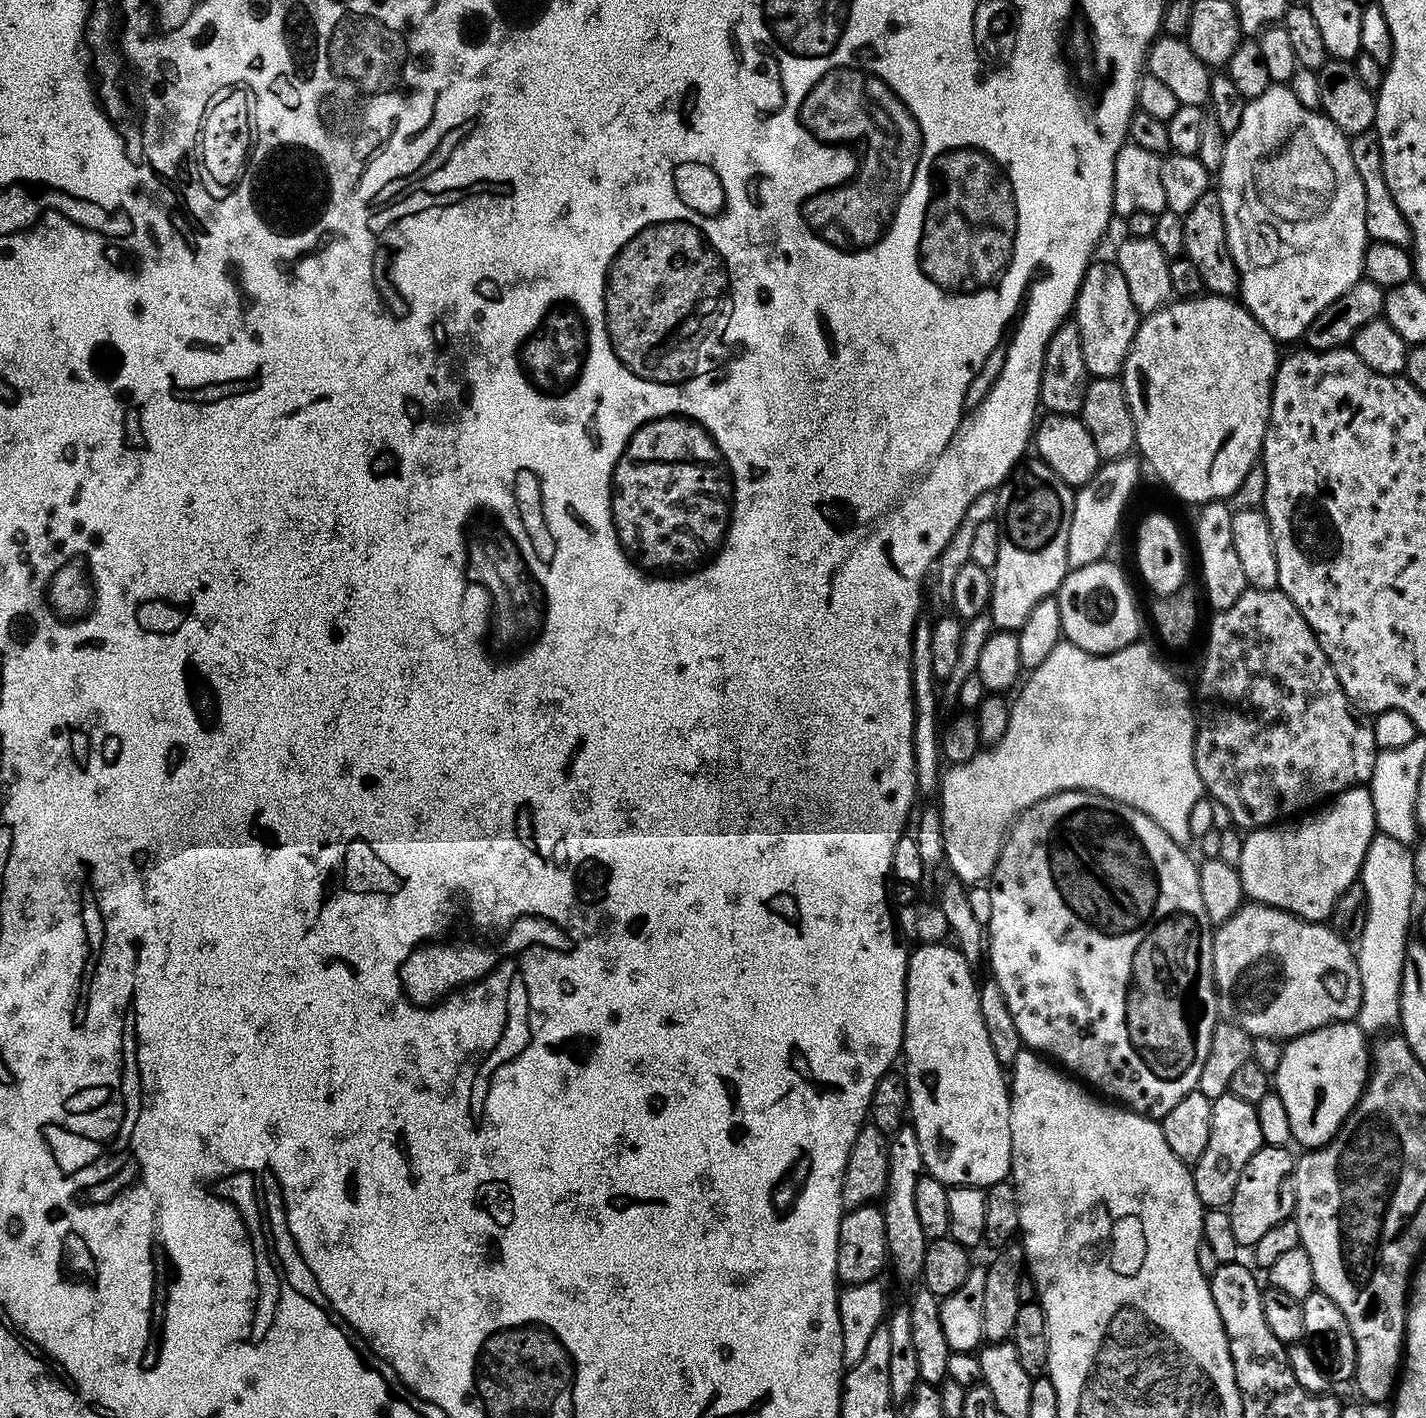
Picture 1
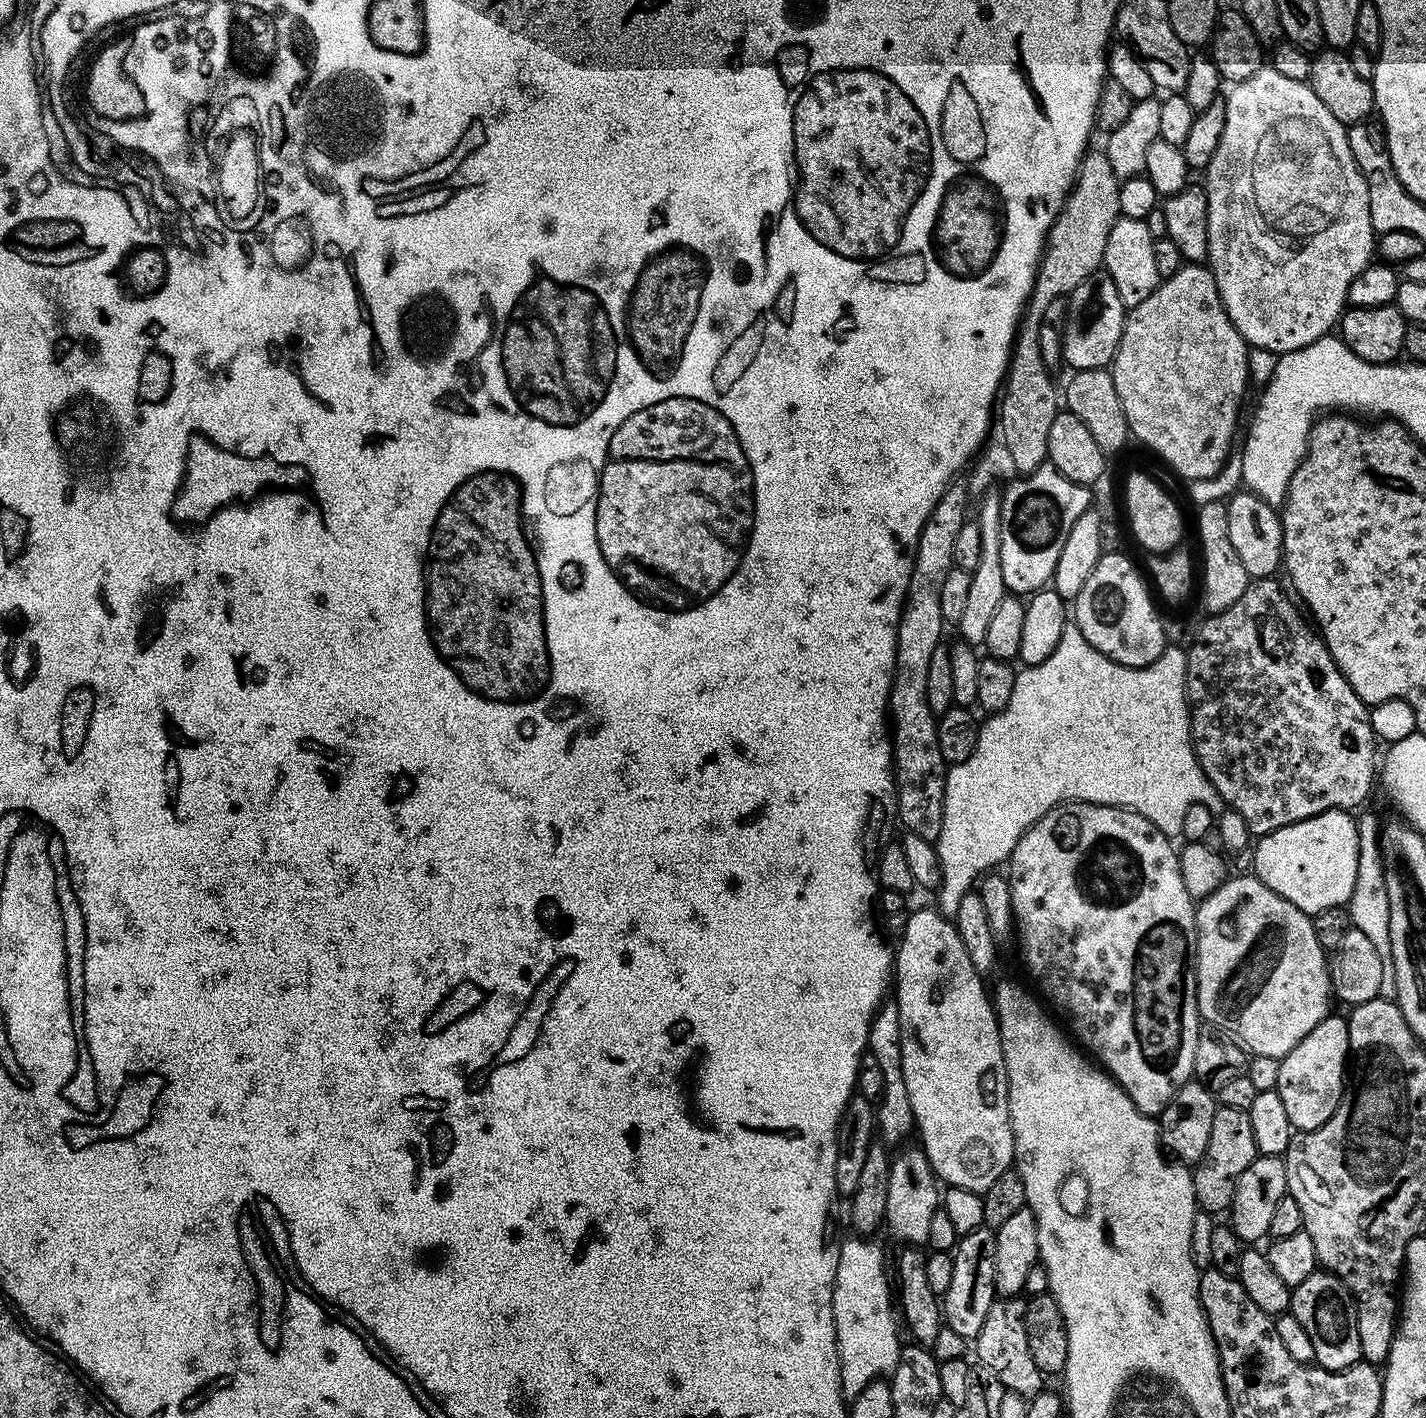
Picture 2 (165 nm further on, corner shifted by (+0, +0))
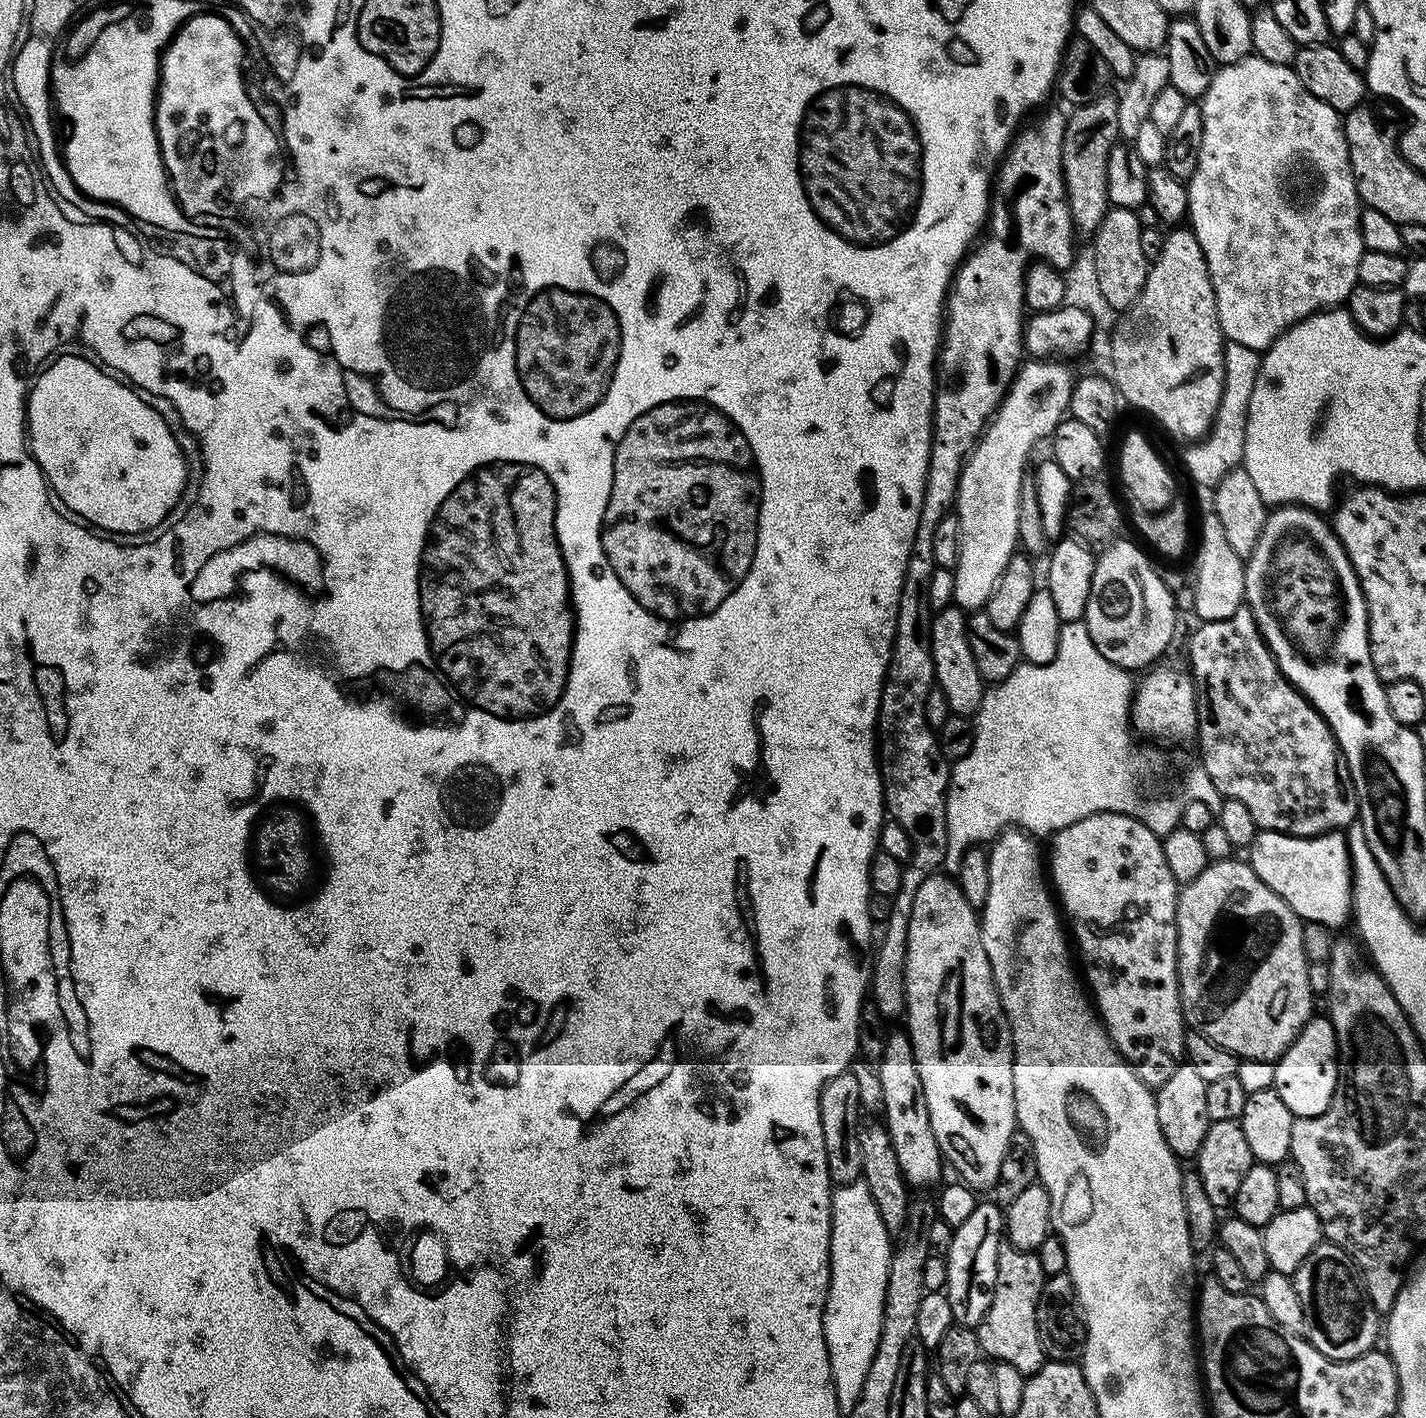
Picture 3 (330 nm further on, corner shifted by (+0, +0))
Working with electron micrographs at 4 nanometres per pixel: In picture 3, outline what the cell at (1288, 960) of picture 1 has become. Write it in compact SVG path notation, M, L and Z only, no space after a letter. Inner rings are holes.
M1239 858L1209 863L1208 868L1202 870L1202 874L1198 874L1198 878L1194 878L1194 882L1183 885L1179 889L1176 901L1176 973L1180 979L1180 1005L1184 1011L1185 1025L1191 1031L1206 1034L1206 1038L1210 1038L1218 1046L1230 1050L1238 1058L1271 1060L1273 1062L1279 1060L1287 1048L1295 1042L1296 1036L1304 1029L1304 1023L1314 1012L1312 1009L1312 984L1308 981L1310 965L1302 950L1303 929L1304 924L1300 917L1294 914L1294 910L1290 910L1290 906L1286 906L1286 902L1282 898L1278 898L1278 894L1274 894L1274 890L1270 890L1270 886L1266 886L1266 882L1262 882L1262 878L1258 878L1251 863L1244 861L1243 864Z

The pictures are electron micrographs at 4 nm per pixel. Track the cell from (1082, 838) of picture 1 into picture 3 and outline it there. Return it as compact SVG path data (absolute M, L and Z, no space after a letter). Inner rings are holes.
M1095 812L1055 832L1050 843L1052 857L1046 860L1050 884L1063 915L1072 919L1070 936L1075 951L1080 951L1083 979L1100 1023L1108 1031L1113 1048L1132 1065L1141 1082L1153 1090L1160 1088L1181 1063L1186 1031L1176 973L1178 885L1170 866L1166 866L1161 837L1125 812Z

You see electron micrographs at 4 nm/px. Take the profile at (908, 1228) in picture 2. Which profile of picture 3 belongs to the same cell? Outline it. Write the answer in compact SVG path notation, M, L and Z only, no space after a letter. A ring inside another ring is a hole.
M889 1031L886 1035L886 1050L882 1054L878 1071L882 1078L882 1102L884 1111L882 1123L890 1134L890 1142L894 1145L894 1154L898 1157L898 1166L902 1168L902 1178L909 1189L928 1188L931 1184L941 1183L940 1175L946 1172L946 1161L940 1155L940 1147L934 1138L934 1130L930 1126L930 1110L926 1110L926 1094L922 1090L922 1074L918 1074L918 1062L914 1058L914 1046L907 1031Z

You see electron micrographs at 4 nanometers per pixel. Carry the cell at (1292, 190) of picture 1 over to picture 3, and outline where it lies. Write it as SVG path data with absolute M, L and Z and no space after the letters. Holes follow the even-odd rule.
M1255 54L1247 56L1245 60L1217 67L1199 106L1202 110L1202 150L1198 154L1198 170L1194 170L1191 180L1187 181L1187 219L1198 238L1198 246L1202 246L1202 254L1210 270L1220 328L1228 340L1248 346L1260 354L1299 320L1343 305L1358 283L1358 262L1366 251L1360 229L1362 201L1350 166L1342 116L1326 106L1322 98L1314 98L1314 94L1310 94L1310 90L1298 82L1298 74L1291 66L1274 66L1274 62L1266 62L1266 58Z

